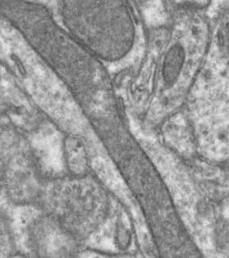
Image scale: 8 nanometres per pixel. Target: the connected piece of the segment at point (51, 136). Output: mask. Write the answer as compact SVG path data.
M43 117L34 130L24 134L41 177L55 179L70 175L64 151L66 134L51 120Z

